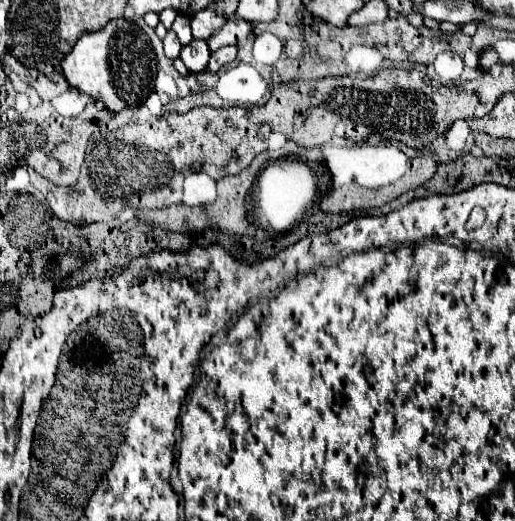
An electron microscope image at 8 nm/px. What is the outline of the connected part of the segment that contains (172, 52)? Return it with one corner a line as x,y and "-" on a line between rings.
167,32
167,36
165,36
165,40
163,40
163,48
165,48
165,56
169,58
169,60
173,60
173,58
179,58
179,52
181,52
181,42
179,42
179,38
177,38
177,34
175,32

